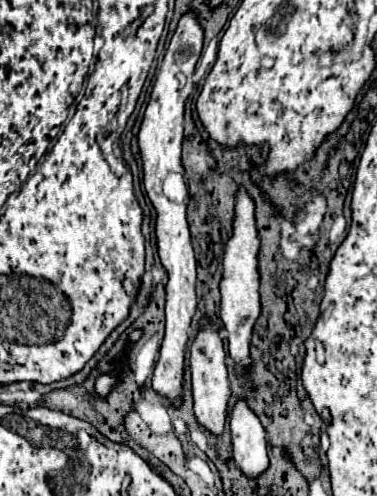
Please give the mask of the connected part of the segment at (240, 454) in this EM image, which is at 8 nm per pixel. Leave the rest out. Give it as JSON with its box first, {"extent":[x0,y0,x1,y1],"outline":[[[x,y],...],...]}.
{"extent":[230,400,268,478],"outline":[[[238,400],[230,412],[230,430],[236,466],[248,478],[264,474],[268,470],[266,432],[244,400]]]}

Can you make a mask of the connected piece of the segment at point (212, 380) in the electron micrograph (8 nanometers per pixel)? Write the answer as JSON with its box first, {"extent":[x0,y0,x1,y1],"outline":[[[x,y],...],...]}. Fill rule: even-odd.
{"extent":[190,320,230,436],"outline":[[[208,320],[202,322],[200,332],[190,348],[190,370],[192,370],[192,394],[194,394],[194,416],[198,424],[212,434],[220,436],[224,432],[226,422],[226,408],[230,398],[230,382],[228,382],[228,370],[226,370],[226,354],[224,344],[218,332],[212,330]]]}

